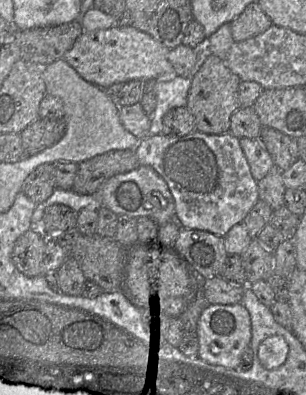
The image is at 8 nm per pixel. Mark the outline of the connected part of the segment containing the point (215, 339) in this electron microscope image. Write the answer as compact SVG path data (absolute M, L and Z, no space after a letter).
M242 302L236 304L210 304L201 313L197 325L200 354L203 360L226 368L240 365L252 339L251 316Z

